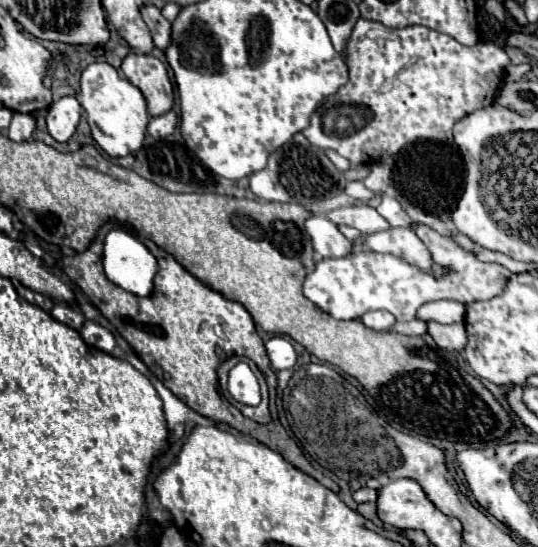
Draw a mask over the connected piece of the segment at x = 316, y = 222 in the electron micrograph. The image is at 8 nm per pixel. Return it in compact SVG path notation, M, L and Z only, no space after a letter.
M311 215L305 219L305 231L311 237L313 249L321 257L339 257L351 253L351 241L341 235L335 223L331 223L325 215Z

